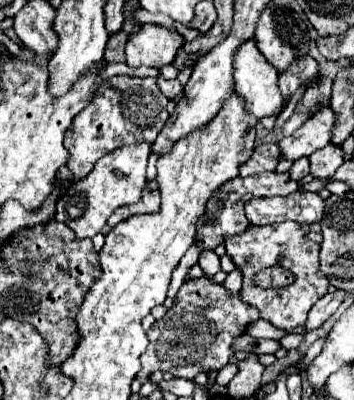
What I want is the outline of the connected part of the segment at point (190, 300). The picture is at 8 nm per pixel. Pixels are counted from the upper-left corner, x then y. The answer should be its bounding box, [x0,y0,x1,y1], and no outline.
[137,274,259,384]

